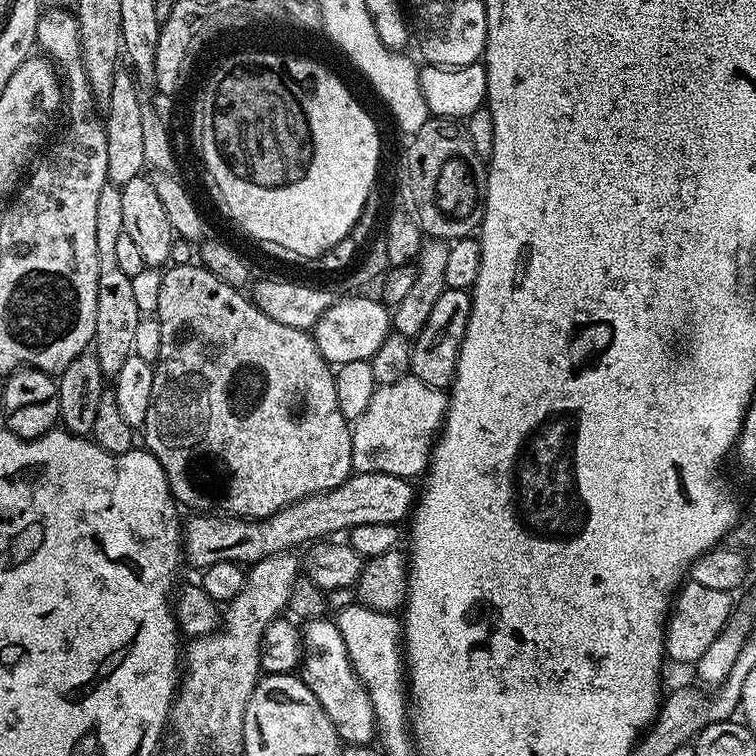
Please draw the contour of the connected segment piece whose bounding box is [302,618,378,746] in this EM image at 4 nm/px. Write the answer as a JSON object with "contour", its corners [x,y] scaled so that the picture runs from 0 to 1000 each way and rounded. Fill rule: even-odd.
{"contour":[[[443,819],[406,821],[399,836],[399,898],[405,907],[410,907],[410,918],[421,923],[421,934],[426,934],[437,955],[442,955],[442,966],[456,985],[487,987],[493,983],[492,972],[497,974],[500,968],[497,940],[481,903],[466,884],[458,849],[452,849]]]}

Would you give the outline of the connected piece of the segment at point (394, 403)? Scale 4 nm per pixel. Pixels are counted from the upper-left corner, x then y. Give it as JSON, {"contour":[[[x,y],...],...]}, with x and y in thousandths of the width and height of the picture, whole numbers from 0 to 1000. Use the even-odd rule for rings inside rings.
{"contour":[[[533,497],[521,511],[501,511],[489,526],[484,542],[466,566],[466,616],[471,624],[504,624],[517,630],[546,632],[565,620],[574,594],[574,583],[583,570],[593,544],[593,524],[586,517],[563,511],[552,497]]]}

